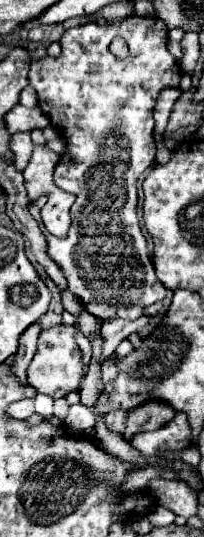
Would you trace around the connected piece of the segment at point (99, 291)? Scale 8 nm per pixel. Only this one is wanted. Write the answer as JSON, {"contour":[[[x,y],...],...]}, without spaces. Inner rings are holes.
{"contour":[[[128,17],[114,21],[108,27],[86,23],[64,31],[58,43],[62,47],[60,57],[44,57],[32,61],[28,81],[38,93],[38,105],[42,113],[52,121],[52,125],[58,131],[62,131],[68,143],[66,153],[60,157],[54,169],[54,183],[76,197],[72,205],[72,225],[68,237],[56,239],[44,229],[40,209],[46,203],[46,197],[40,197],[30,203],[30,215],[40,223],[48,245],[48,257],[64,271],[68,279],[68,289],[82,299],[84,307],[102,321],[116,317],[134,321],[144,315],[146,307],[150,307],[156,301],[162,301],[166,295],[166,287],[160,285],[154,273],[154,265],[150,263],[146,239],[138,223],[136,181],[140,173],[152,167],[156,161],[156,141],[152,137],[152,111],[162,89],[180,85],[180,67],[166,49],[168,29],[158,17]],[[114,37],[122,37],[128,43],[128,59],[116,59],[108,51]]]}

